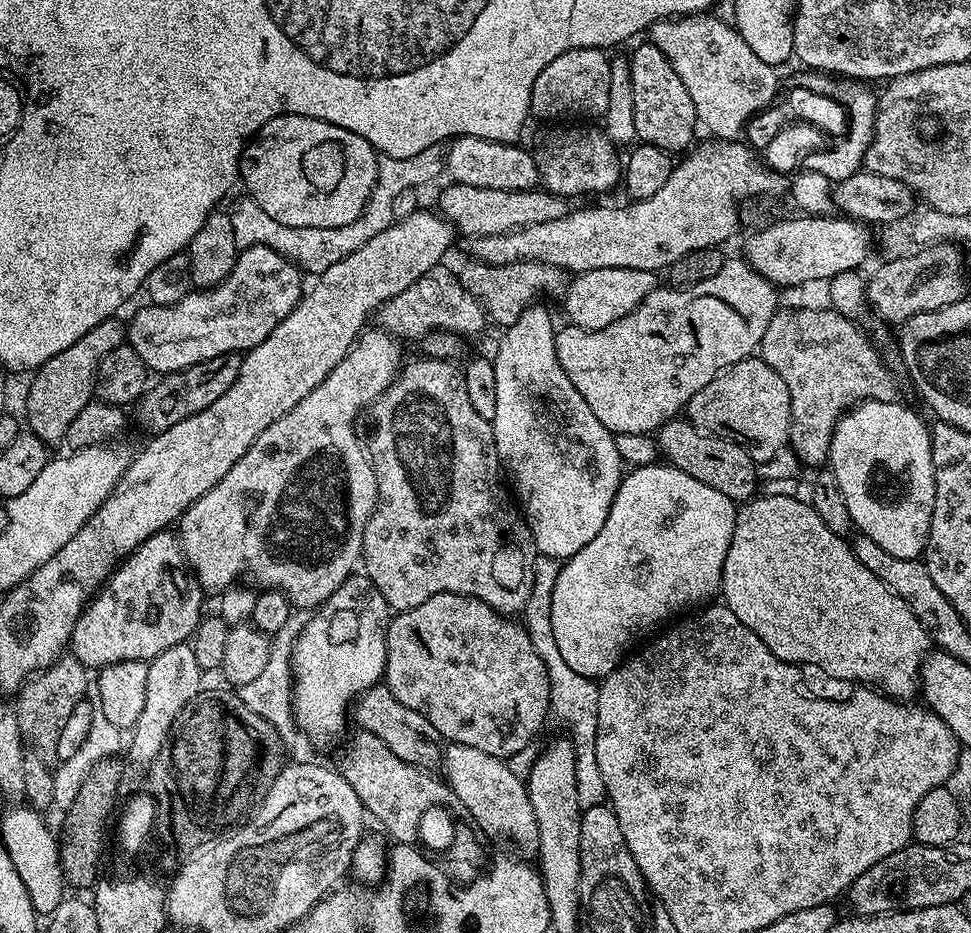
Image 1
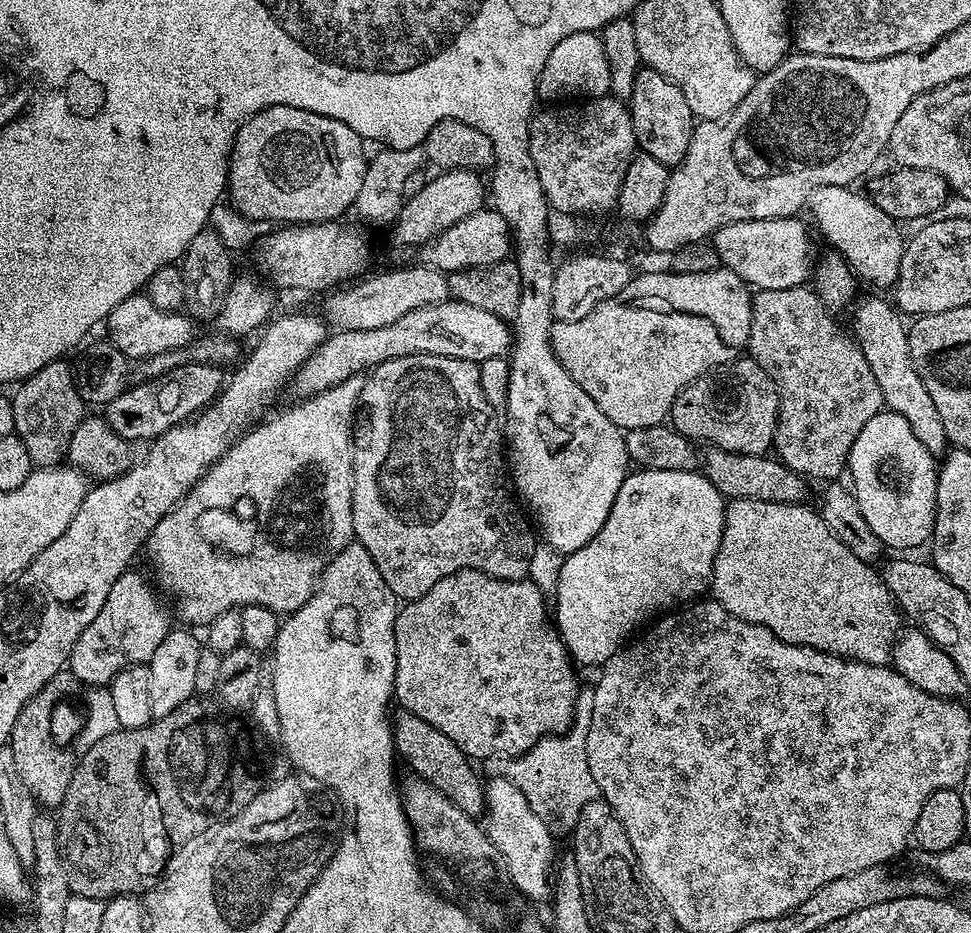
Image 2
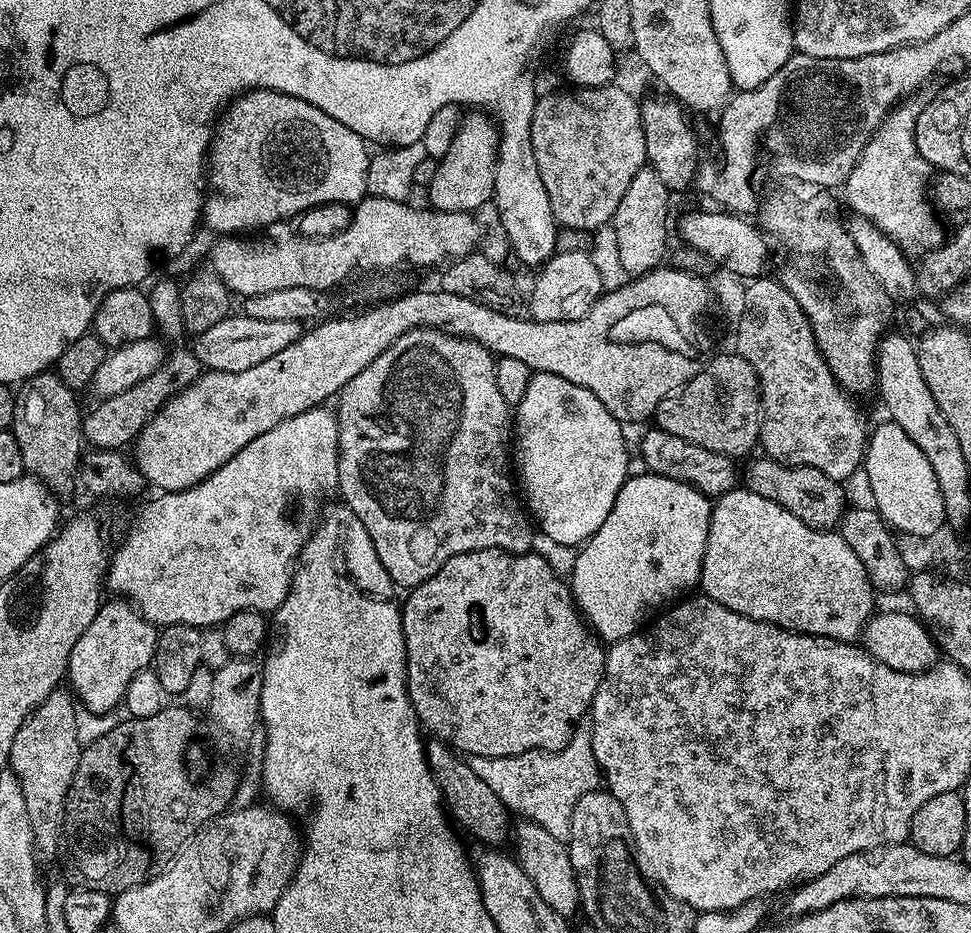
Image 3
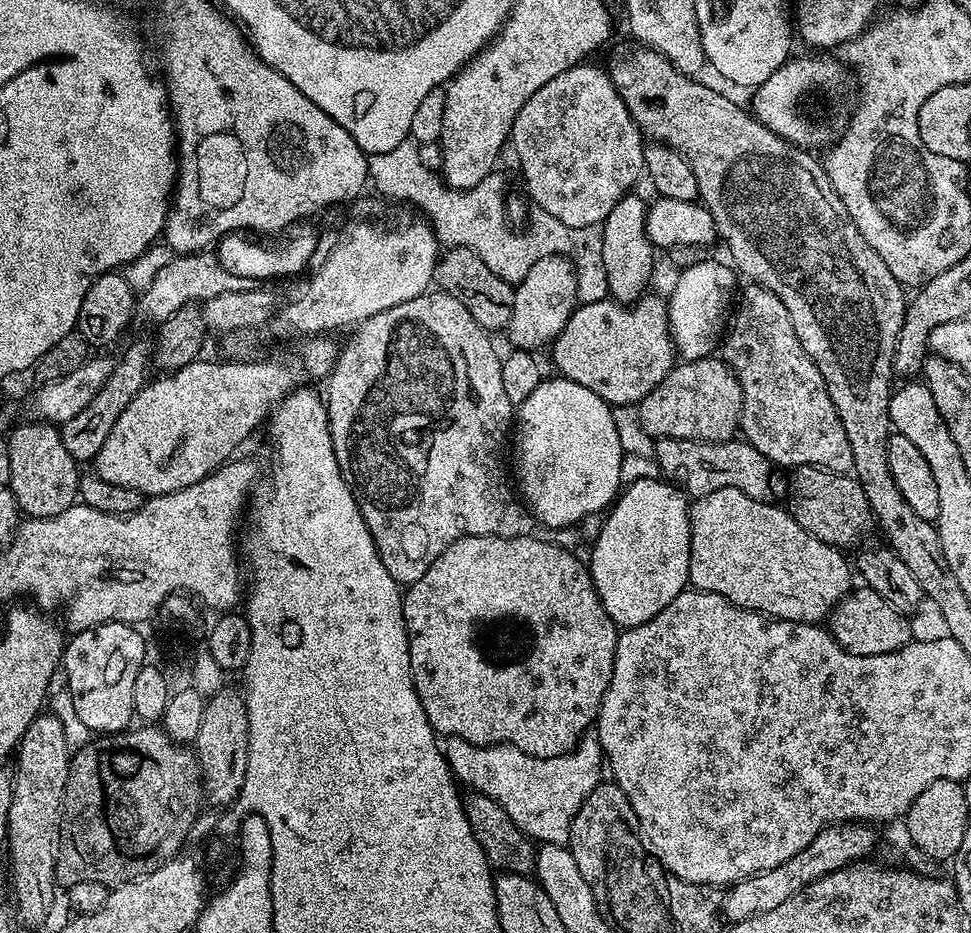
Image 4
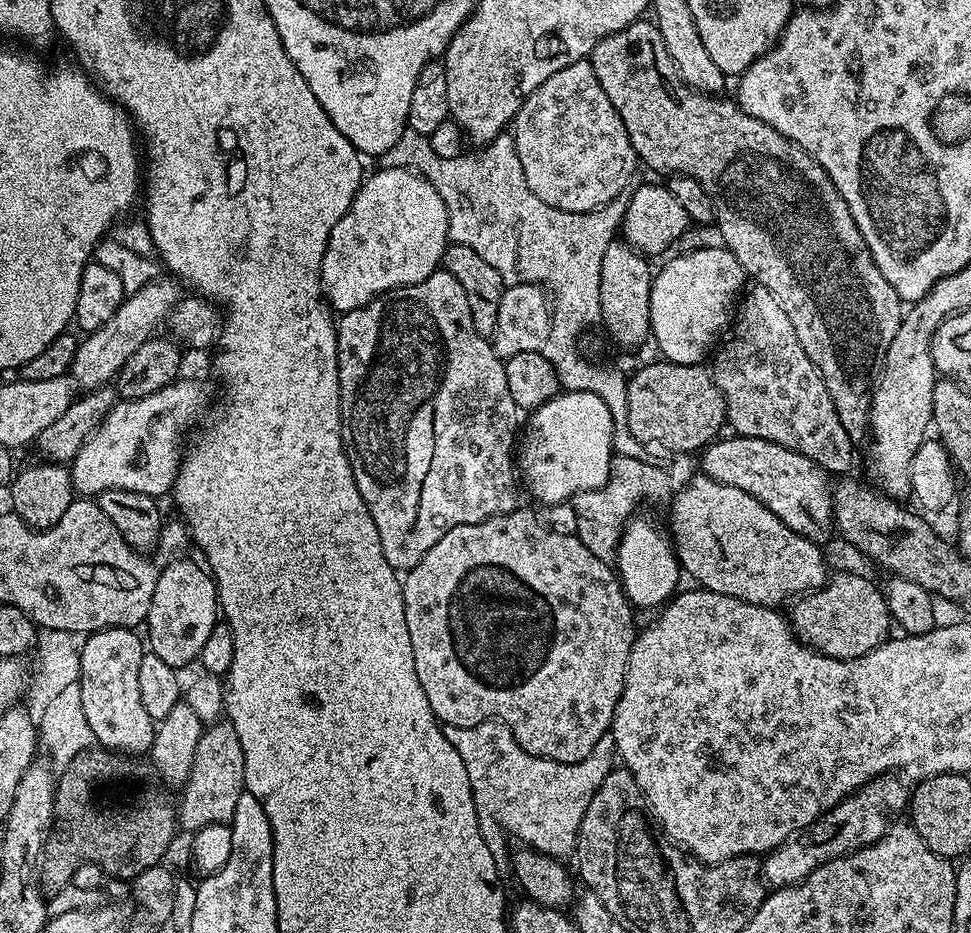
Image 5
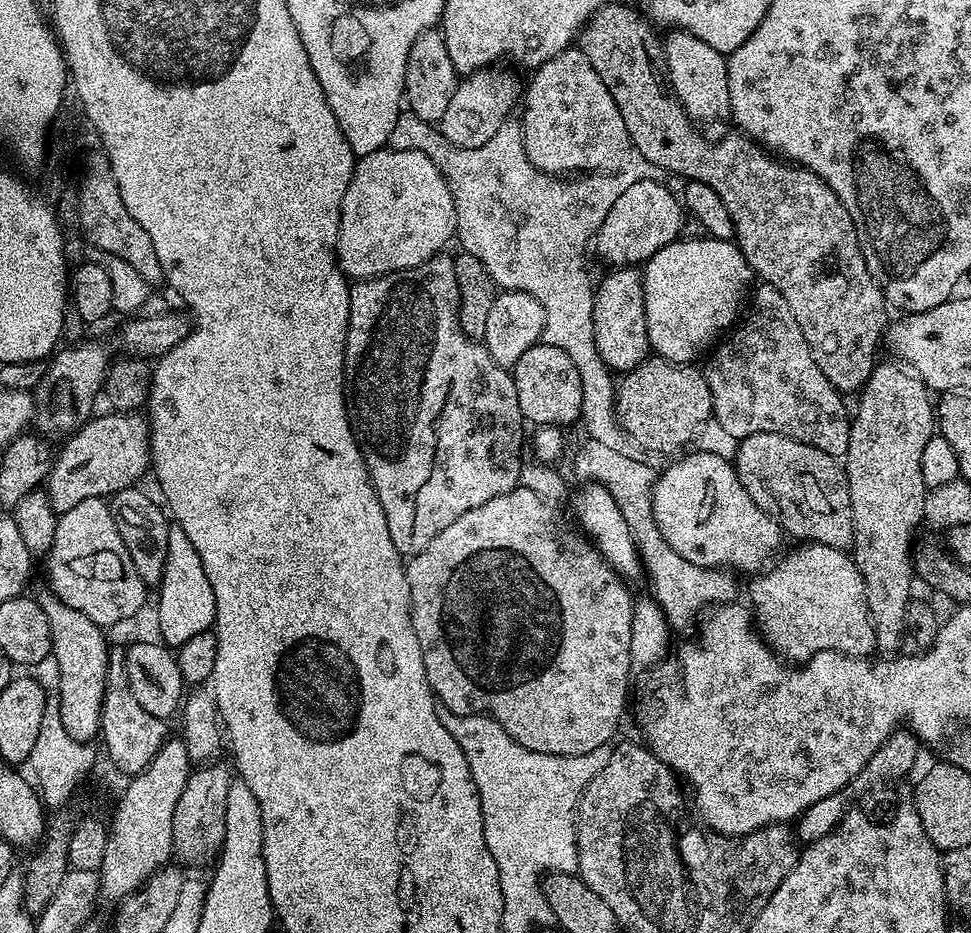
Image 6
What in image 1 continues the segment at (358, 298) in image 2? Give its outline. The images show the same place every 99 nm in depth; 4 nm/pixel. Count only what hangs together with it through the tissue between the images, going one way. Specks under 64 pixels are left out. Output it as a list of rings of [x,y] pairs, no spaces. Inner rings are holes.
[[[437,266],[426,270],[414,286],[406,286],[402,294],[390,298],[378,309],[379,327],[388,335],[397,338],[423,338],[430,332],[455,332],[467,338],[480,332],[486,325],[484,307],[464,289],[455,271]]]

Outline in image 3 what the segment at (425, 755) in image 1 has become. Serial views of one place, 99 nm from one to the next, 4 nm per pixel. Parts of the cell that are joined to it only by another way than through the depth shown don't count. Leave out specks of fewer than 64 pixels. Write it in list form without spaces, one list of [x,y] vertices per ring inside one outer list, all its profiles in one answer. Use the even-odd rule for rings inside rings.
[[[435,738],[427,741],[426,755],[432,777],[440,788],[440,794],[444,798],[451,819],[457,825],[460,823],[474,839],[481,840],[484,843],[481,845],[489,849],[499,849],[507,840],[509,843],[510,813],[508,808],[502,802],[502,798],[498,798],[498,794],[494,794],[494,790],[490,790],[490,786],[486,786],[486,782],[482,782],[482,778],[478,778],[474,770],[470,770],[467,759],[461,758],[444,741]]]

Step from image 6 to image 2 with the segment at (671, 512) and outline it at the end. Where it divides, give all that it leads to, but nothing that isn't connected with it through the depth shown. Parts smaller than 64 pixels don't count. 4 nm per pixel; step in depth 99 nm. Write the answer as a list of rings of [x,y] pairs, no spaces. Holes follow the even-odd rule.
[[[733,500],[725,510],[724,533],[721,538],[721,545],[718,546],[717,556],[714,558],[712,581],[710,585],[711,599],[721,604],[730,614],[734,614],[739,620],[745,620],[751,624],[766,626],[778,638],[782,638],[787,644],[805,645],[807,648],[818,649],[820,652],[834,653],[844,659],[861,661],[863,664],[885,665],[891,657],[892,646],[895,644],[898,633],[901,631],[900,618],[902,612],[896,600],[884,584],[883,575],[873,565],[862,562],[858,554],[850,554],[842,542],[826,526],[826,522],[820,517],[815,507],[804,508],[803,503],[779,504],[771,500]]]

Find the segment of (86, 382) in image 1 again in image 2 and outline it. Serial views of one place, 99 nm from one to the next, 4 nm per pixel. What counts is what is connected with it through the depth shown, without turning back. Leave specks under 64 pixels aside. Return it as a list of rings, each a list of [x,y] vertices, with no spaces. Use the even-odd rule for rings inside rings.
[[[64,358],[50,362],[17,388],[20,389],[10,396],[14,406],[15,435],[26,442],[26,450],[36,468],[63,465],[68,455],[71,435],[86,416],[84,399],[76,389],[73,365]]]

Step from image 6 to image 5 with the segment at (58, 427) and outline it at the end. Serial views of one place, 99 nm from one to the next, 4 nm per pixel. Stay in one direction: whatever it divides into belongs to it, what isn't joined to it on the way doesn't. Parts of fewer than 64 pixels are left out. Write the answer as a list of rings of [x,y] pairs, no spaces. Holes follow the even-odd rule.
[[[153,278],[148,284],[132,295],[127,295],[122,306],[106,322],[106,326],[98,326],[98,330],[87,333],[77,343],[74,362],[70,369],[70,376],[81,389],[91,390],[111,385],[116,379],[116,371],[142,346],[142,342],[153,339],[157,335],[156,327],[169,319],[176,303],[182,299],[181,285],[175,279],[159,280]]]

